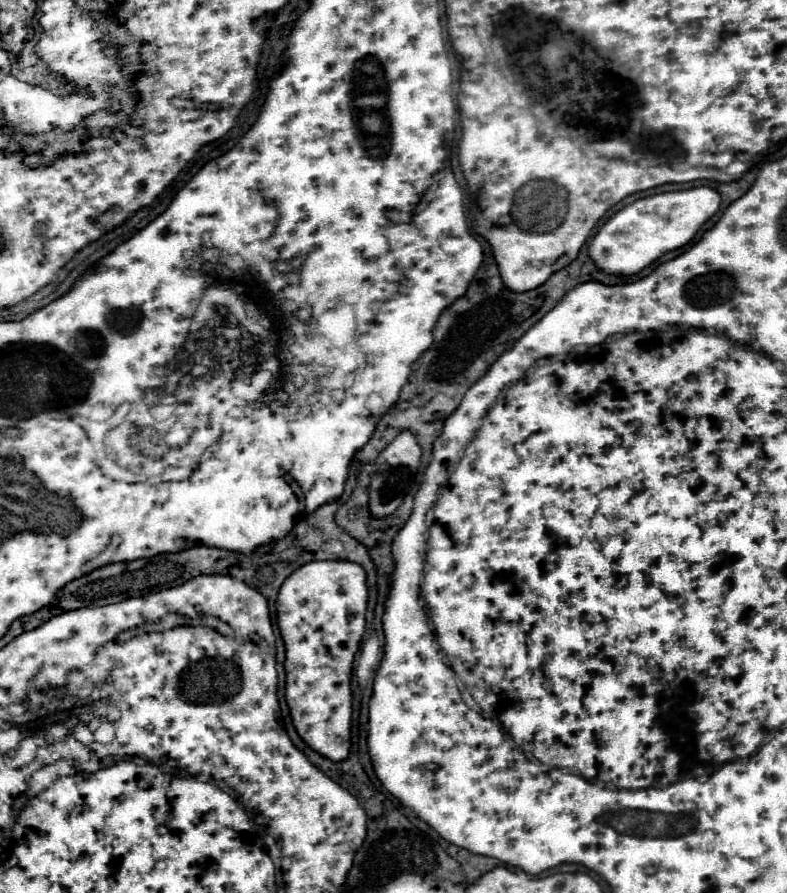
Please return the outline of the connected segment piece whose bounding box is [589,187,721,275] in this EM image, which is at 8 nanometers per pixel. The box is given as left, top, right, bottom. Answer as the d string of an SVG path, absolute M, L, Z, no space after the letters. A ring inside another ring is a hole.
M693 187L685 191L659 193L639 199L617 211L611 219L607 219L607 223L597 231L597 235L589 243L589 257L605 273L639 273L663 253L689 243L693 235L701 229L701 225L717 213L719 203L719 193L711 187Z

